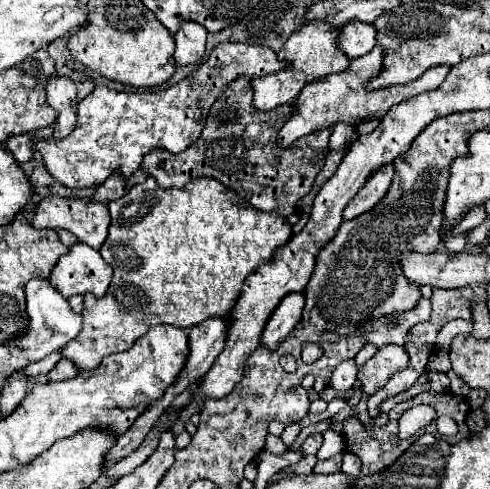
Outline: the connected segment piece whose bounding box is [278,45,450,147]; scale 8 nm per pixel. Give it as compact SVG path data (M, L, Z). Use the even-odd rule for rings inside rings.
M374 47L368 55L362 55L358 59L352 61L350 69L342 71L342 73L332 73L326 75L318 81L308 83L300 95L296 97L294 103L294 115L290 117L290 121L286 121L286 125L280 131L278 143L282 147L288 147L290 143L294 143L296 139L332 127L336 123L348 123L348 125L356 125L358 121L366 121L366 119L376 119L376 117L384 117L386 111L390 111L390 107L398 105L400 101L406 101L414 95L420 93L428 93L434 91L448 75L450 67L446 65L438 65L438 67L430 67L430 71L426 71L426 75L422 75L420 79L416 79L416 83L406 83L406 85L394 85L394 87L382 87L378 91L366 91L366 83L370 79L374 79L374 75L378 75L378 71L382 71L382 59L384 59L384 51L382 47Z

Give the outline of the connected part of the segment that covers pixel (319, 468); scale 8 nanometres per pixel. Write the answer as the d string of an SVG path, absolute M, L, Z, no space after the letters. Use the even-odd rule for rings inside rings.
M342 453L326 459L326 461L318 461L314 471L316 473L338 473L340 471L340 465L342 465Z

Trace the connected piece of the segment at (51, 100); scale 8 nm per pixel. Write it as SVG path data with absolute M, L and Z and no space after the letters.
M52 77L46 83L48 105L56 109L58 119L54 125L54 139L66 137L76 127L76 85L68 77Z

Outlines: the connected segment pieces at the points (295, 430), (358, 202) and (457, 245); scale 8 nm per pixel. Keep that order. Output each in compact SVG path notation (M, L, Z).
M292 423L292 425L288 425L288 427L284 429L284 433L280 435L280 439L282 439L282 441L284 441L284 445L290 449L290 447L292 447L292 443L296 441L298 433L300 433L300 425L298 425L298 423Z
M388 163L386 167L380 167L374 175L370 175L370 179L358 191L358 195L346 205L346 209L342 213L344 221L350 221L350 219L370 211L386 195L388 187L392 183L392 175L394 175L394 165L392 163Z
M466 233L446 239L444 245L446 245L446 249L448 249L450 253L460 253L460 251L464 251L464 247L466 247Z

